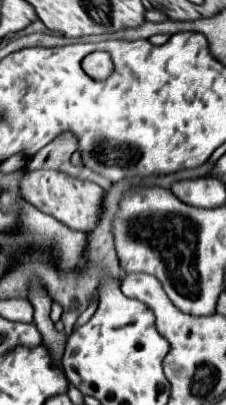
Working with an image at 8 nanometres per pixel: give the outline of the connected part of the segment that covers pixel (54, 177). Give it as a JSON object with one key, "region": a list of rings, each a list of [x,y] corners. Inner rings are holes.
{"region":[[[37,170],[37,172],[29,172],[21,180],[21,190],[23,190],[23,196],[29,204],[33,204],[37,210],[41,210],[45,214],[51,214],[53,218],[57,218],[71,230],[87,232],[99,220],[103,188],[93,182],[77,180],[77,178],[71,178],[71,176],[57,172],[57,170]]]}

